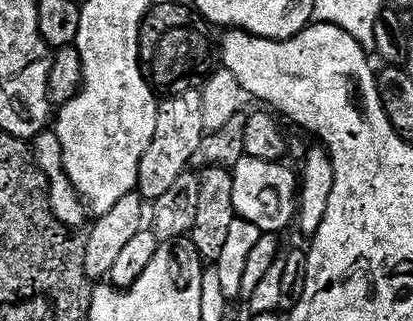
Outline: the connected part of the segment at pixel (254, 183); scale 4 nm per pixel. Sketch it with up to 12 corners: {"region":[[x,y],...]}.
{"region":[[244,155],[231,169],[234,210],[261,233],[297,215],[298,176]]}

